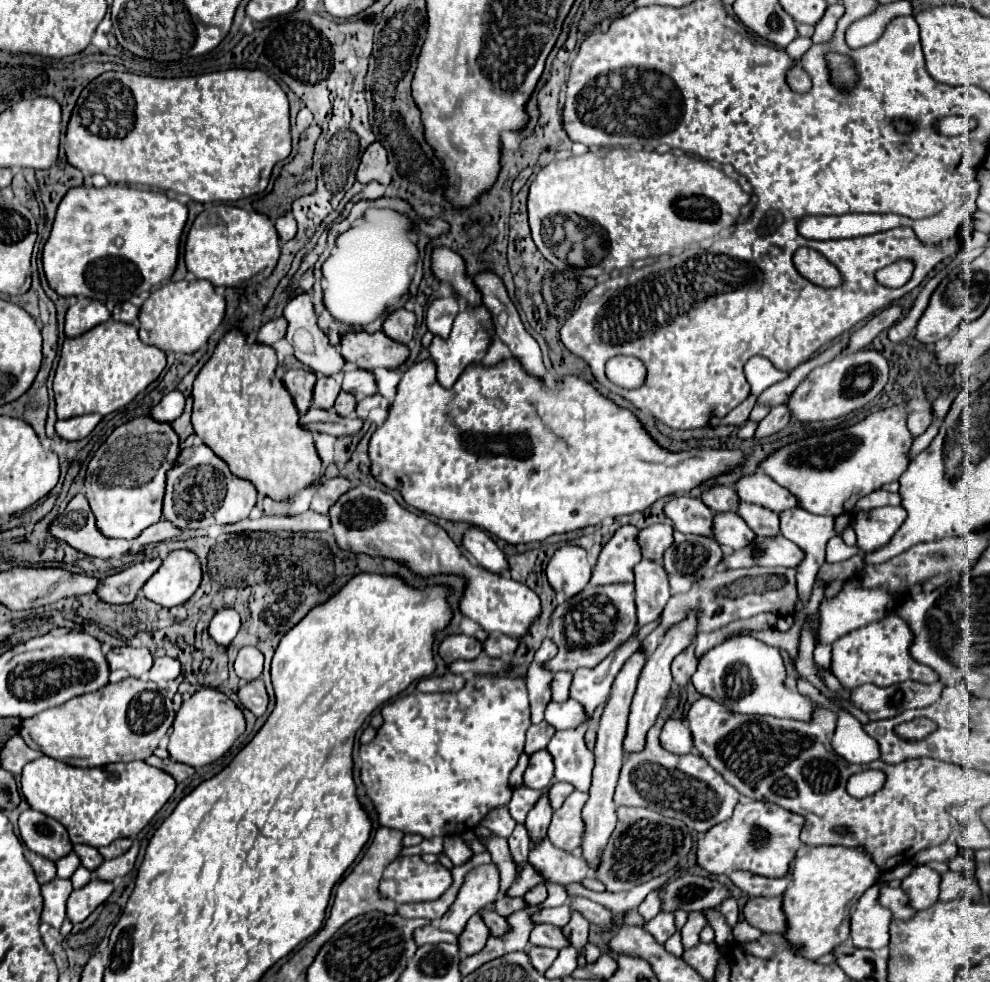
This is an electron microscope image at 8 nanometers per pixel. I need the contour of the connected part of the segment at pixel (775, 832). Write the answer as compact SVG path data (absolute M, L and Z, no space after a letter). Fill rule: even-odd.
M748 802L738 804L734 816L722 824L710 828L698 840L698 864L710 874L728 874L734 870L748 870L752 874L780 878L788 876L790 864L796 854L806 848L800 842L800 830L804 826L804 816L792 814L776 804L768 802ZM756 832L762 832L762 840Z

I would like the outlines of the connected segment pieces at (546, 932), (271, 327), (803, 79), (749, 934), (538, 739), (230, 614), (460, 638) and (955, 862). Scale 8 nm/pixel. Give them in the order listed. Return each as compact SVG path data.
M536 924L530 934L530 942L534 946L548 946L548 948L556 948L556 950L568 946L562 930L552 924Z
M274 318L270 322L266 322L256 336L258 344L268 344L274 346L278 340L282 340L286 336L286 318Z
M792 68L792 72L788 72L788 86L796 88L796 92L806 92L808 88L812 88L810 84L812 80L802 68Z
M740 922L740 928L738 928L738 934L734 934L734 940L740 944L748 944L748 942L756 942L760 936L762 936L760 930L750 926L748 922Z
M542 720L540 724L530 726L528 732L526 732L526 748L524 748L524 752L528 756L532 756L534 752L544 750L552 736L554 736L554 728L546 720Z
M220 608L216 610L210 626L208 626L208 634L212 636L212 640L220 646L228 646L234 636L238 634L240 628L240 616L236 610L232 608Z
M452 634L444 638L438 646L438 654L446 664L454 660L474 660L480 652L482 652L482 644L466 634Z
M956 856L956 858L948 860L948 868L956 870L956 872L962 872L964 876L974 878L974 864L972 864L972 860L968 860L964 856Z

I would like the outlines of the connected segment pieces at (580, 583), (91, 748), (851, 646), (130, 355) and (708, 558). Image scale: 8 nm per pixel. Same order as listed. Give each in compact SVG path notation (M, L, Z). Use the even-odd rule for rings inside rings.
M566 544L558 548L546 568L548 582L554 590L562 590L566 596L576 596L590 580L592 566L582 546Z
M109 669L109 682L104 688L92 694L78 696L76 700L70 700L68 704L56 706L52 710L44 710L24 720L20 734L30 748L40 750L54 760L60 760L78 768L92 768L92 766L104 766L110 763L146 760L156 750L160 738L168 732L172 722L174 722L172 700L166 696L164 690L160 690L154 682L150 682L149 672L140 678L134 678L129 676L128 670Z
M890 614L884 620L858 628L848 636L836 640L836 644L832 644L832 660L834 660L832 674L846 688L858 688L862 684L892 686L906 680L922 684L936 682L938 674L932 668L916 662L910 654L910 646L912 646L912 630L908 628L906 620L902 620L898 614Z
M108 320L84 336L66 338L62 344L56 376L54 376L54 400L56 400L56 414L58 420L82 416L82 414L110 414L118 408L124 408L128 402L134 400L138 392L142 392L148 384L152 384L166 366L166 354L156 348L148 346L138 340L138 326L136 324L122 324L116 320Z
M674 532L672 546L664 552L668 574L680 574L692 582L712 574L722 560L722 546L712 536Z

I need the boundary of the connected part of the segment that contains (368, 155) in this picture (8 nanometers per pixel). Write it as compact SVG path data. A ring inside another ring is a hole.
M372 142L364 156L362 156L362 162L358 166L358 182L362 184L368 184L372 180L378 180L382 184L390 184L390 174L386 170L388 166L388 154L386 154L386 148L380 144L380 142Z

